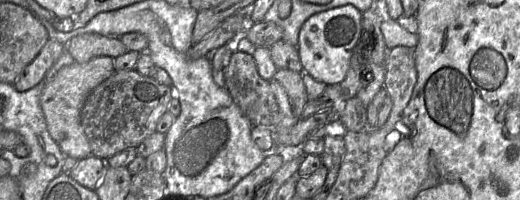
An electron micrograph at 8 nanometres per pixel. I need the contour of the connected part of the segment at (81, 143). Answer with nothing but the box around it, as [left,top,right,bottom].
[40,56,115,160]

